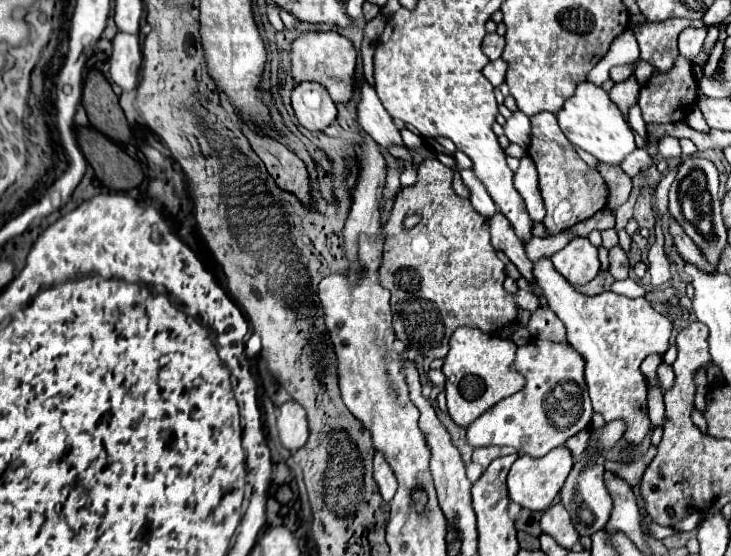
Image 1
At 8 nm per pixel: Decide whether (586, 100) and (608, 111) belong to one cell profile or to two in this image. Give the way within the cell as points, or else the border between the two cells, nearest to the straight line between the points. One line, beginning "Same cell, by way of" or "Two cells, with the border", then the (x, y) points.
Same cell, by way of (593, 114)

